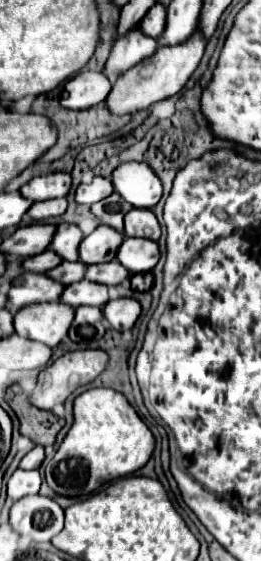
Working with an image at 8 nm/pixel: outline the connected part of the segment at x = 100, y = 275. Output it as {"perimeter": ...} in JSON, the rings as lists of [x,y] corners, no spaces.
{"perimeter":[[[111,260],[105,264],[93,264],[93,266],[85,268],[85,280],[89,280],[89,282],[117,286],[125,278],[129,278],[129,272],[125,268],[121,268],[121,264],[117,260]]]}

